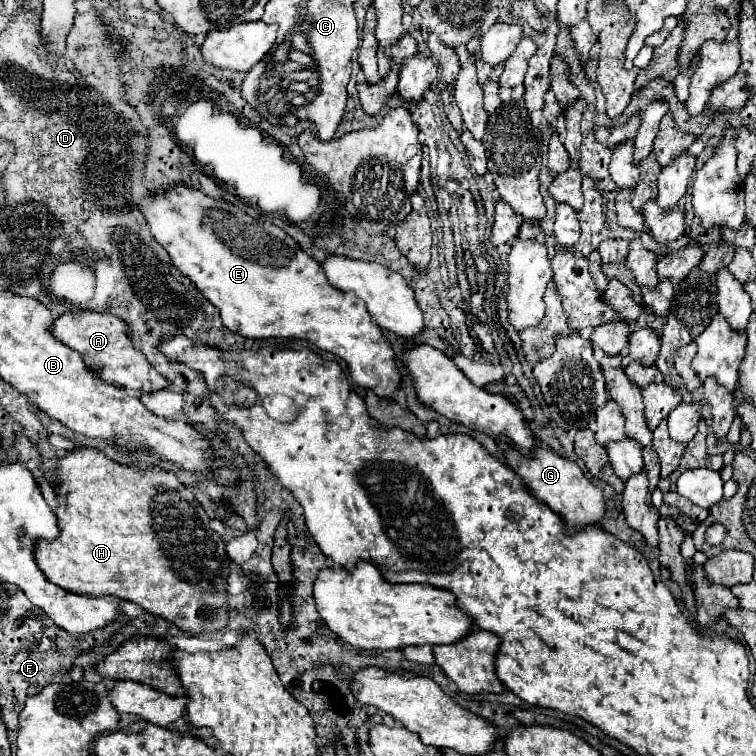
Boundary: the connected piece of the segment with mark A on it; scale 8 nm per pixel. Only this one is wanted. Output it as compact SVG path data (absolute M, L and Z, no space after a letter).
M72 309L54 319L50 333L58 341L64 341L64 345L78 351L84 363L92 371L96 371L98 377L104 379L106 383L132 391L160 391L168 387L168 381L150 365L150 361L142 355L142 351L132 347L132 341L126 335L124 321L120 321L114 315Z

